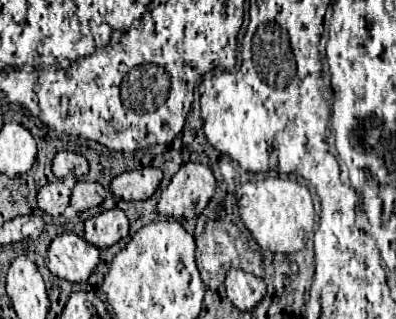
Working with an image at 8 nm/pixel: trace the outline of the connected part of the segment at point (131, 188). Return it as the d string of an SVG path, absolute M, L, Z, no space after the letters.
M155 167L125 171L111 181L111 191L113 195L127 201L143 201L155 193L155 189L161 183L161 177L163 177L161 169L155 169Z

